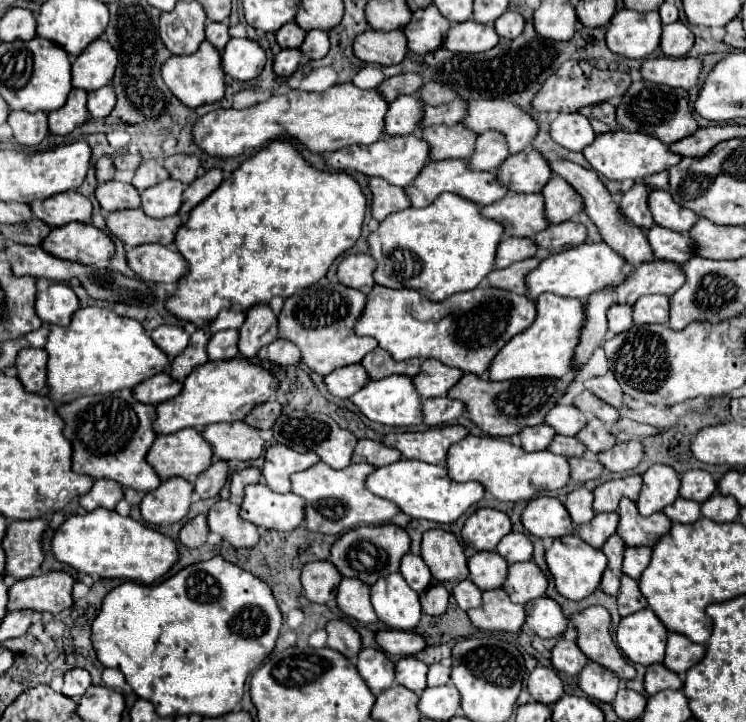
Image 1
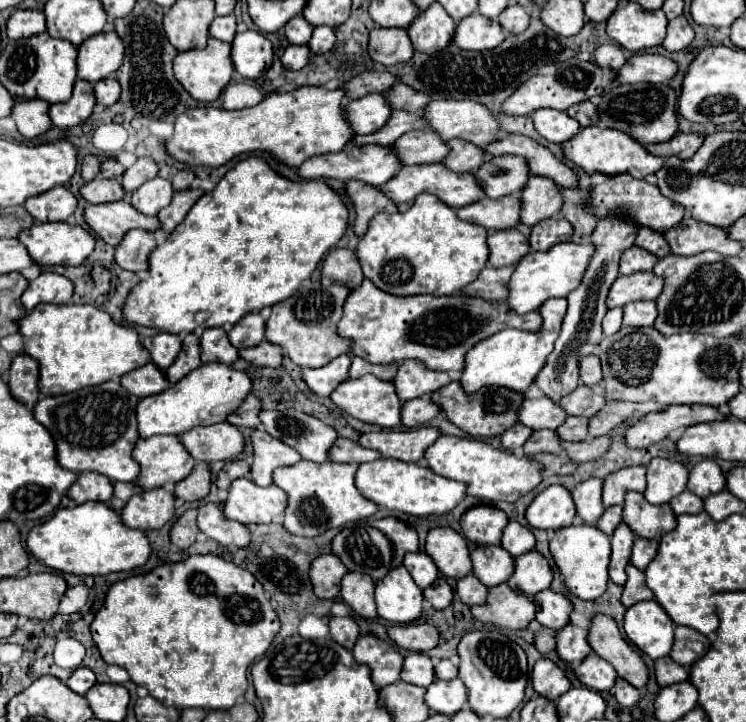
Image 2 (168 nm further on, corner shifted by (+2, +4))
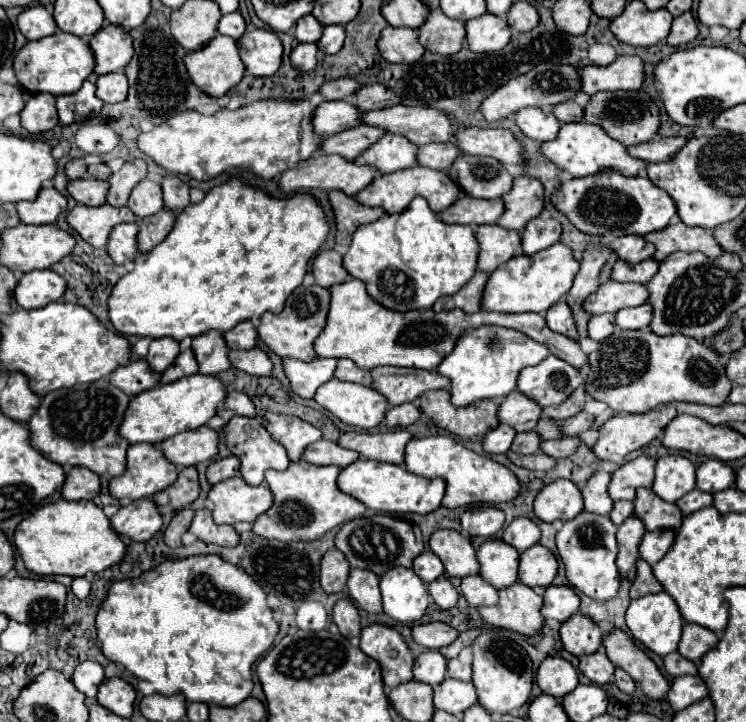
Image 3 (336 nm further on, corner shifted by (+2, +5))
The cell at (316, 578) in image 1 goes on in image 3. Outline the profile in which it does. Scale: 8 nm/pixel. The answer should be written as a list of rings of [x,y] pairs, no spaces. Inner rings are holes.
[[[330,549],[322,557],[322,569],[320,569],[320,585],[326,593],[342,593],[346,587],[350,565],[344,559],[344,555],[338,549]]]

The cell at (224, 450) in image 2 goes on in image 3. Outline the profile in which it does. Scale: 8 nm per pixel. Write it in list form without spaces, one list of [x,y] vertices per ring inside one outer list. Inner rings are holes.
[[[202,425],[194,431],[184,431],[162,441],[160,447],[172,463],[178,467],[190,467],[214,459],[218,455],[218,443],[220,435],[212,427]]]

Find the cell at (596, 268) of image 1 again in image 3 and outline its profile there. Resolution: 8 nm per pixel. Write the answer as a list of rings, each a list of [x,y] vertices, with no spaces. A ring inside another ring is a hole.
[[[556,243],[540,253],[534,255],[518,255],[512,257],[512,261],[500,265],[494,273],[490,273],[490,279],[484,289],[484,299],[482,305],[488,311],[502,311],[502,313],[546,313],[550,305],[554,305],[558,299],[562,299],[574,275],[578,273],[578,259],[572,255],[572,249]]]

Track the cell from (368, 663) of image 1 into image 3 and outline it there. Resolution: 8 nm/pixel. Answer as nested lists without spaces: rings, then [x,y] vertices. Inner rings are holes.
[[[374,623],[362,629],[360,649],[380,663],[384,685],[396,687],[412,679],[414,657],[410,655],[410,649],[404,643],[402,635],[392,627]]]

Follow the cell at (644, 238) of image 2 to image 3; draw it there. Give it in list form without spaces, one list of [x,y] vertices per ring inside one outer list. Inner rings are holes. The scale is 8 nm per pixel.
[[[624,235],[612,241],[612,249],[620,259],[628,259],[628,263],[638,263],[644,259],[650,259],[656,251],[650,241],[646,241],[642,235]]]

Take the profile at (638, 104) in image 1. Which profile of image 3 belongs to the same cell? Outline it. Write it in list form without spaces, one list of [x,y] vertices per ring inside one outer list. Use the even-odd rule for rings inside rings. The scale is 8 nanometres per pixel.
[[[646,89],[642,91],[600,91],[592,95],[592,101],[584,109],[584,121],[600,125],[612,139],[618,139],[626,147],[646,143],[654,139],[660,129],[660,107],[648,95]]]

